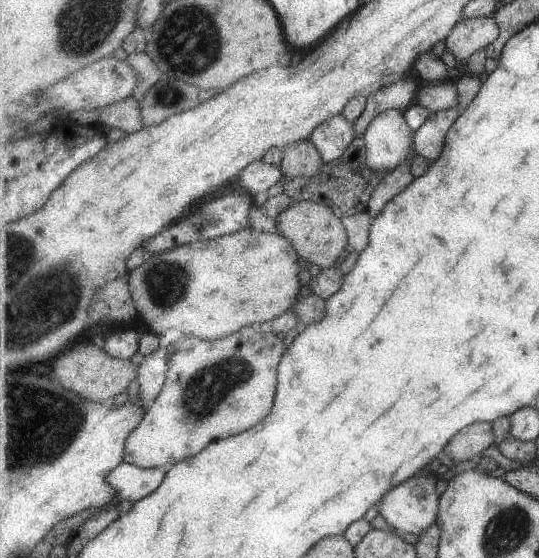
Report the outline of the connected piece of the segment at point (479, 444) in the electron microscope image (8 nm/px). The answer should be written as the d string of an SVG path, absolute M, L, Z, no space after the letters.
M475 422L463 428L443 449L454 463L473 460L496 444L494 422Z

